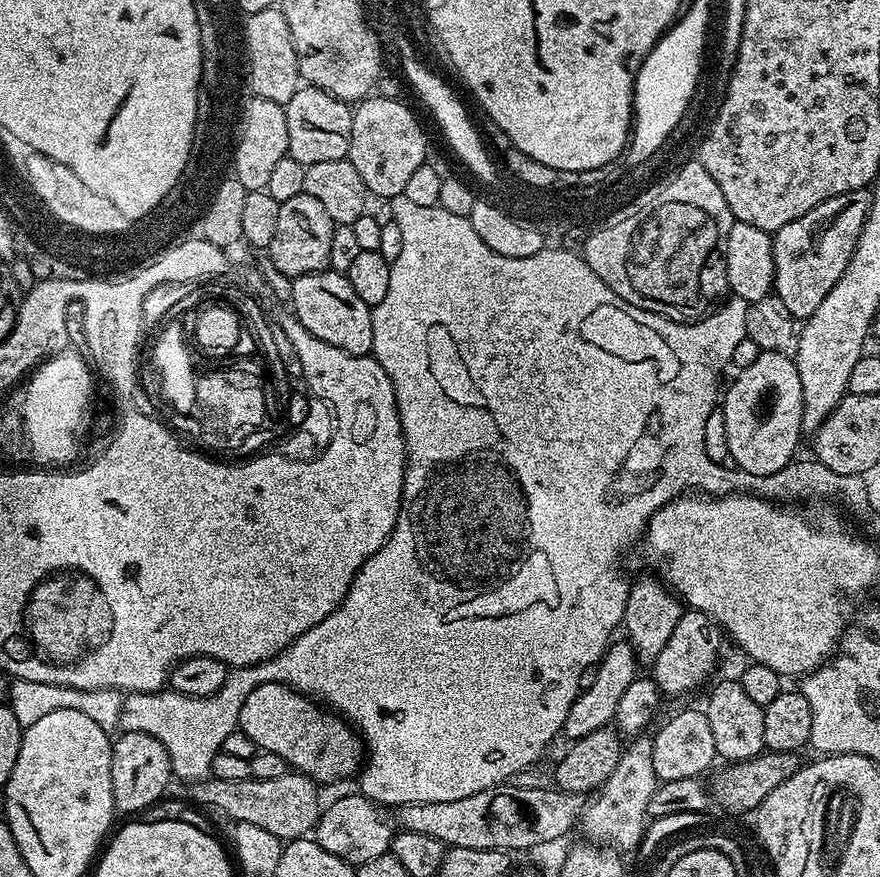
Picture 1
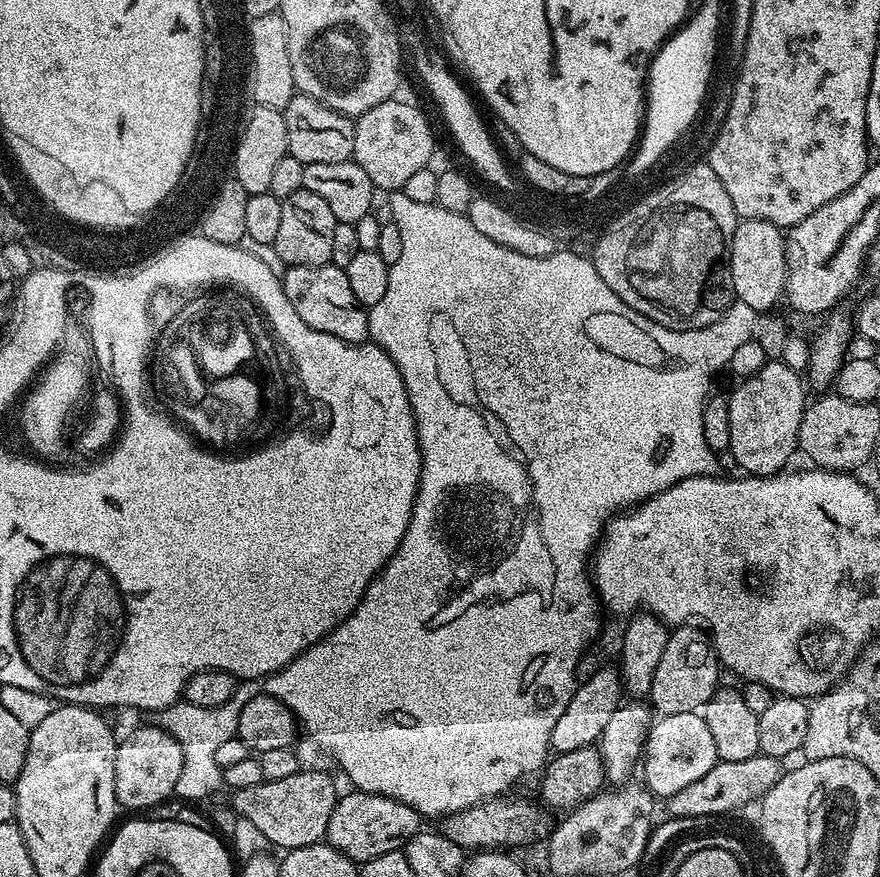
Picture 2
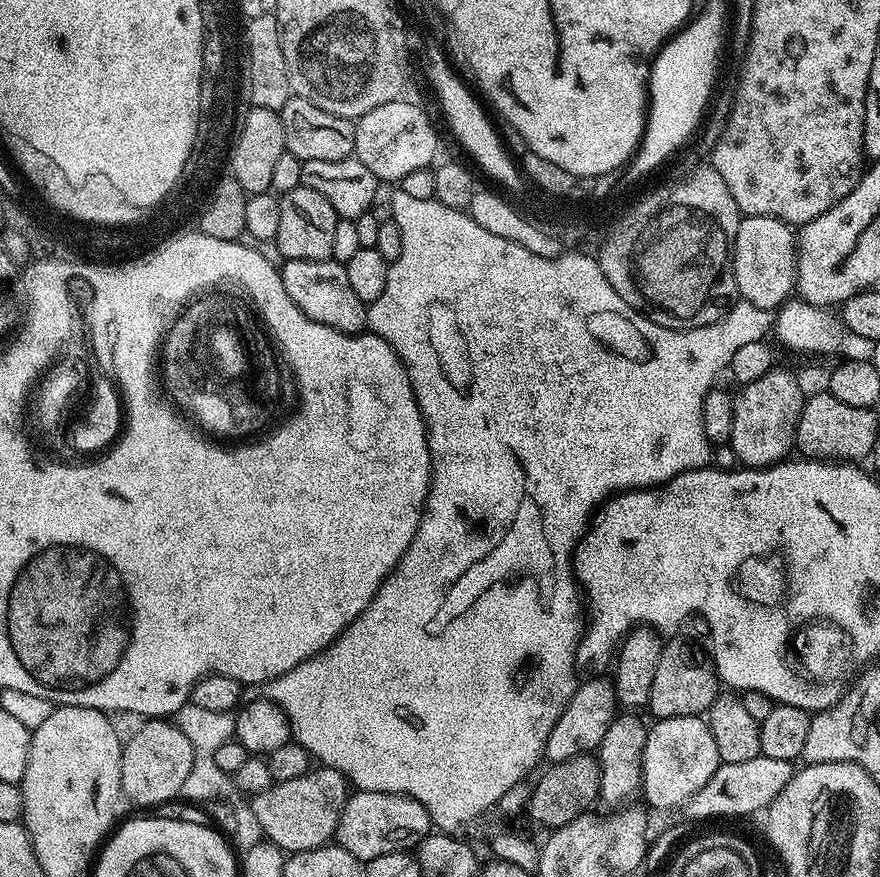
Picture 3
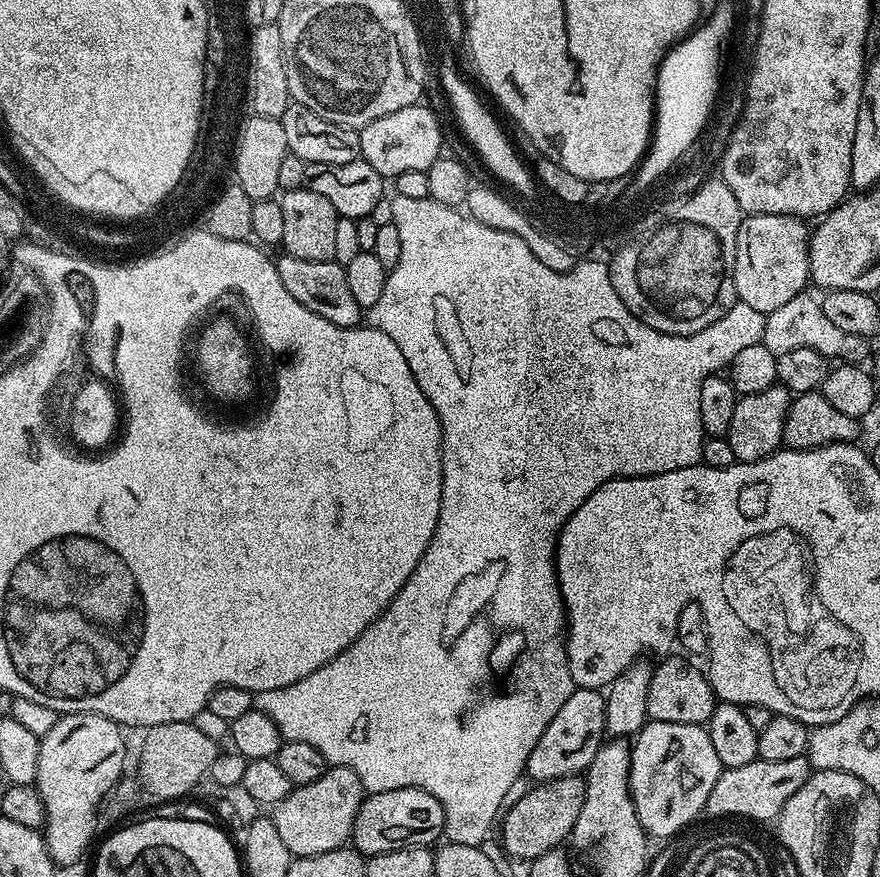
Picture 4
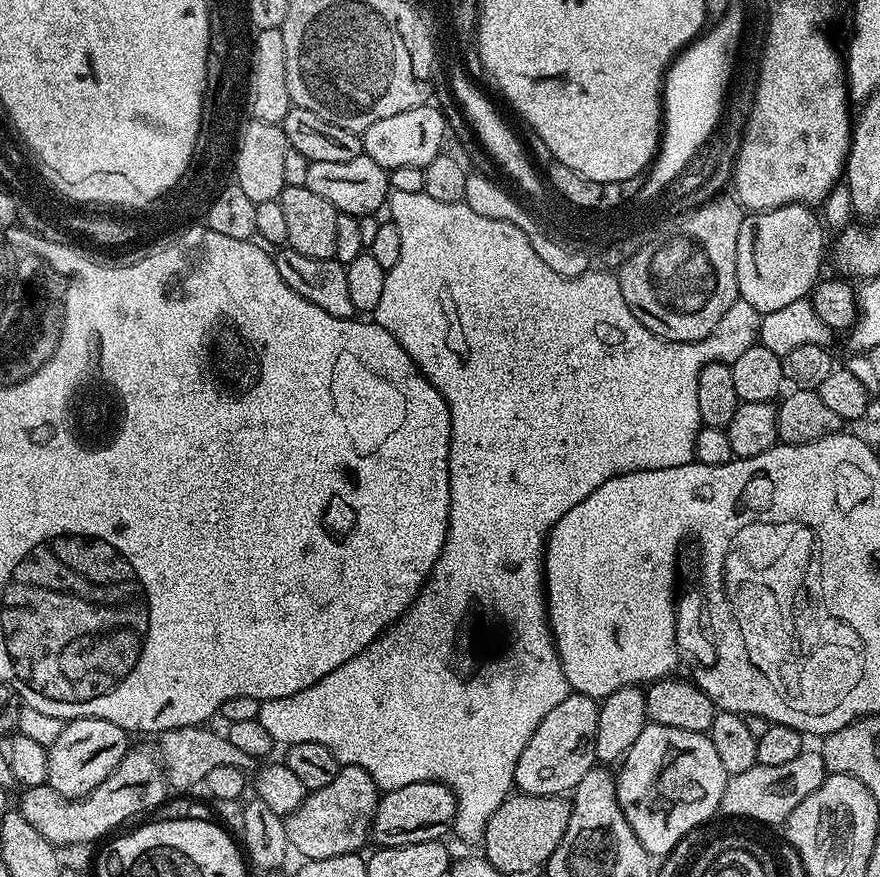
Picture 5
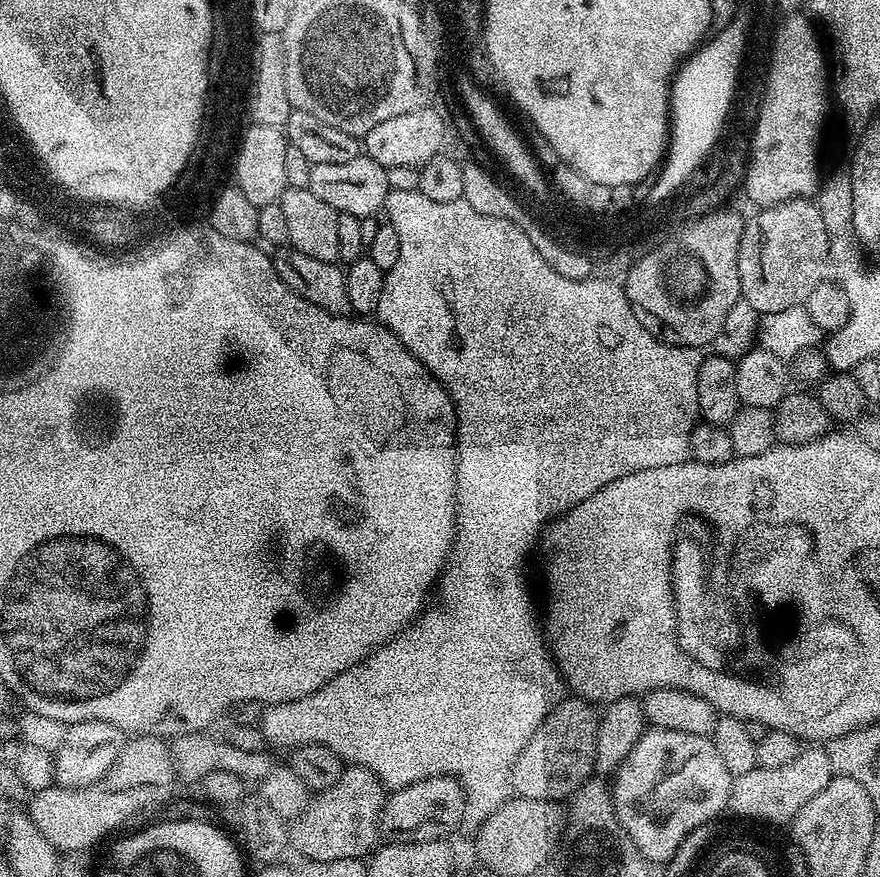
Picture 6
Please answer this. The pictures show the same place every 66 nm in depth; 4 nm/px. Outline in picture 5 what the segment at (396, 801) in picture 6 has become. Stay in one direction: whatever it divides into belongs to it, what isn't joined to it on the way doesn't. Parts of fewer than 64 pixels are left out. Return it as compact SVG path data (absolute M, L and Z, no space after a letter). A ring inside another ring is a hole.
M419 780L379 797L372 819L373 841L381 848L410 846L414 842L430 842L449 835L456 822L456 796L444 784L435 780Z

